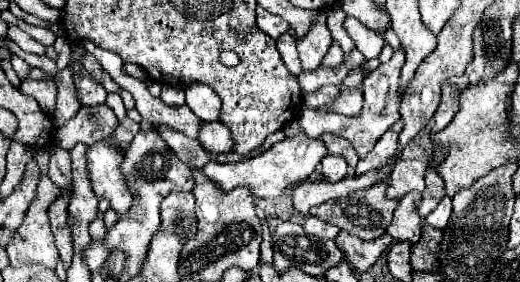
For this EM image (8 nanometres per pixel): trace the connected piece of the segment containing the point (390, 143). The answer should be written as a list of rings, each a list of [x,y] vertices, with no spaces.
[[[401,120],[397,124],[393,124],[393,128],[389,128],[381,140],[375,144],[375,148],[363,158],[359,160],[359,164],[355,166],[355,176],[361,176],[363,172],[375,170],[383,164],[387,164],[389,160],[397,158],[397,134],[401,132]]]

